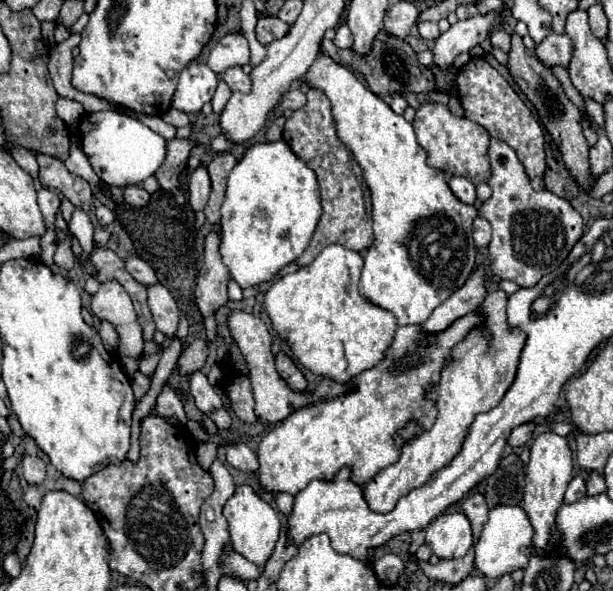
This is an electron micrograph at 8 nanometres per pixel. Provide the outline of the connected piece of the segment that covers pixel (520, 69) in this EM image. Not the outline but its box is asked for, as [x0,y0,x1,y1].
[508,33,594,189]

